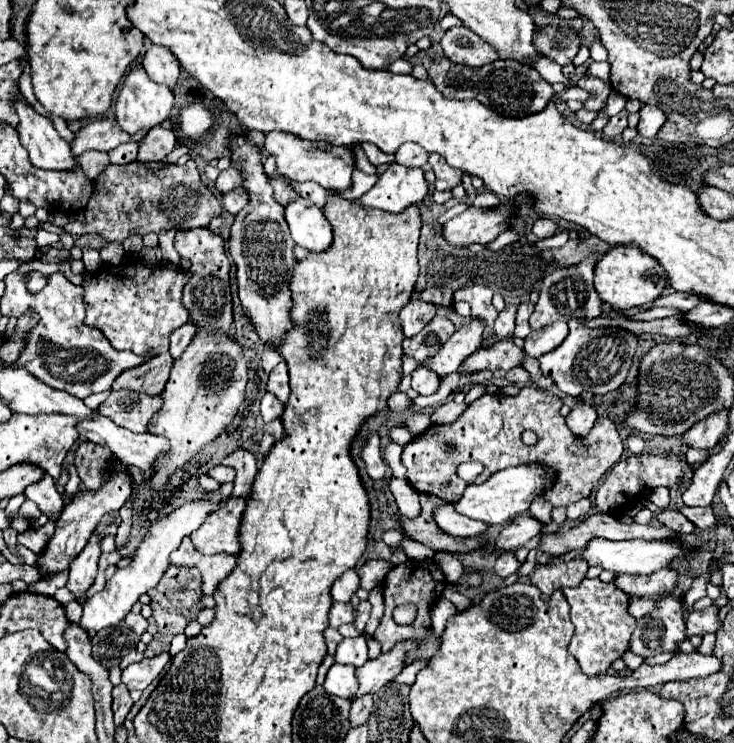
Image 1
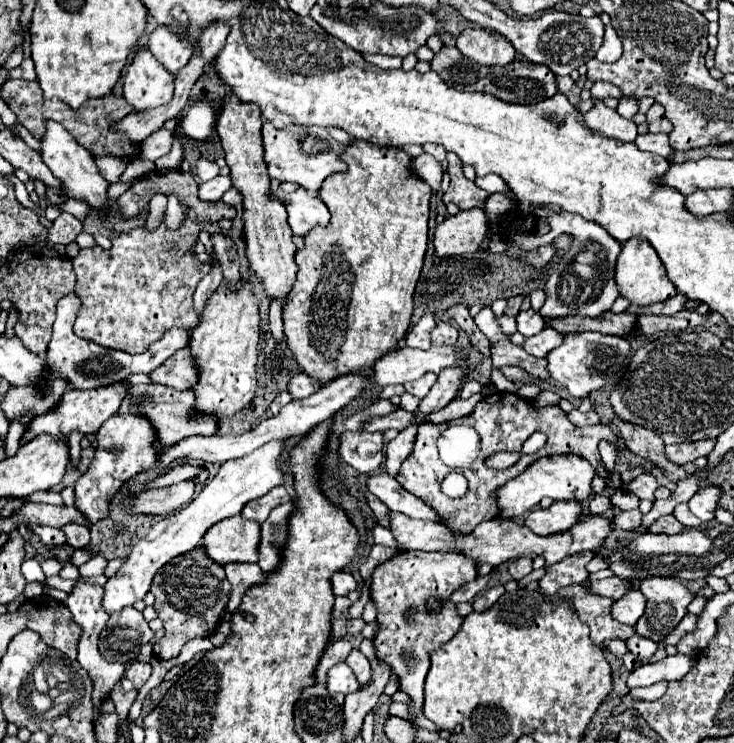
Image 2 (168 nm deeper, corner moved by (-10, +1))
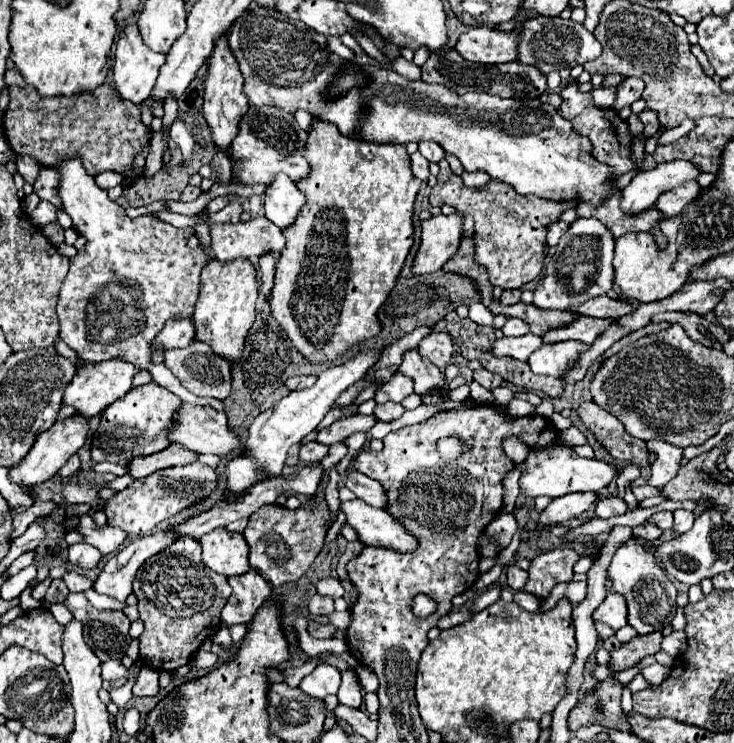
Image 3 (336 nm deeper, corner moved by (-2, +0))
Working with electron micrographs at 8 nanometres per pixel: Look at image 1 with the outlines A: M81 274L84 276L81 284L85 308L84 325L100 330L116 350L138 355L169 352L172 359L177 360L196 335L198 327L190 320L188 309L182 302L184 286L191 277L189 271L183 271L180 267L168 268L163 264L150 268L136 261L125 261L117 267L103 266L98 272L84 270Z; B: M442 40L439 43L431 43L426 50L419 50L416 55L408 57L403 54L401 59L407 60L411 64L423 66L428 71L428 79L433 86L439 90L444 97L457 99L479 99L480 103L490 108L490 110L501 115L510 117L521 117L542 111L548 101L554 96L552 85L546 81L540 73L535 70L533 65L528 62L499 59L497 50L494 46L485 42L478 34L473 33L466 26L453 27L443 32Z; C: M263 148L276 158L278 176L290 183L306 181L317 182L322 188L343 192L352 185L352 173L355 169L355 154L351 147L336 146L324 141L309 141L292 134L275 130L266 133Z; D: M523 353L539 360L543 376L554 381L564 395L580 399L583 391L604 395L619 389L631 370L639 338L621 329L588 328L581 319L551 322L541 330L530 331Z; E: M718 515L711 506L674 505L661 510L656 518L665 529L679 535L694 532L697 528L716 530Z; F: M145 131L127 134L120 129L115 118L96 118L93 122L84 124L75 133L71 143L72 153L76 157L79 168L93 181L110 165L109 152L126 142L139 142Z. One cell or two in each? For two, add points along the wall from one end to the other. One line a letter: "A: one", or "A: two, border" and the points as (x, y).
A: two, border (189, 320), (177, 327), (168, 336), (169, 351)
B: two, border (439, 43), (441, 50), (451, 61), (463, 65), (480, 66), (498, 59)
C: one
D: two, border (567, 323), (568, 331), (565, 338), (537, 359)
E: two, border (674, 506), (685, 517), (696, 528)
F: two, border (108, 153), (96, 149), (87, 149), (76, 157)

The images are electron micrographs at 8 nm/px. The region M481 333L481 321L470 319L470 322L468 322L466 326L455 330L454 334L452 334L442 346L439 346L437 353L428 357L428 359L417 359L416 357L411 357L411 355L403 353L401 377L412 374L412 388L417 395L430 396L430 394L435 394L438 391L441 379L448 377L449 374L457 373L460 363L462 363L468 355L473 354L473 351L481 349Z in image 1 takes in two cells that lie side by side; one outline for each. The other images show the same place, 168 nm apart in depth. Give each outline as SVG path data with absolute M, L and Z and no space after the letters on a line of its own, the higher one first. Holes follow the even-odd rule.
M470 319L466 326L458 328L448 340L439 346L436 354L428 359L417 359L411 355L402 355L401 377L415 373L416 369L431 370L437 378L444 379L449 374L457 373L460 363L473 351L481 349L481 321Z
M416 369L415 373L412 373L412 388L417 395L430 396L438 391L440 378L437 378L436 373L432 373L427 369Z

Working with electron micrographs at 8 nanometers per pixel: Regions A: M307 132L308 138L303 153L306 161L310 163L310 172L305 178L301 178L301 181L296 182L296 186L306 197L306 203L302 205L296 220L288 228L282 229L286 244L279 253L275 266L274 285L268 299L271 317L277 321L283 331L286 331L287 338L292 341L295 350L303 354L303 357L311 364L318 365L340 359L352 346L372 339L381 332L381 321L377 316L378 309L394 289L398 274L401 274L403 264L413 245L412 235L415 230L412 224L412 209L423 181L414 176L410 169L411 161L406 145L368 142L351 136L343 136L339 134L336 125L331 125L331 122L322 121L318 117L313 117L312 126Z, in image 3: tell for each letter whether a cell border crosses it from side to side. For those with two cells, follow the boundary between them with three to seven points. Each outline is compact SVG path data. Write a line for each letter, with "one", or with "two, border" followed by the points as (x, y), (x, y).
A: one

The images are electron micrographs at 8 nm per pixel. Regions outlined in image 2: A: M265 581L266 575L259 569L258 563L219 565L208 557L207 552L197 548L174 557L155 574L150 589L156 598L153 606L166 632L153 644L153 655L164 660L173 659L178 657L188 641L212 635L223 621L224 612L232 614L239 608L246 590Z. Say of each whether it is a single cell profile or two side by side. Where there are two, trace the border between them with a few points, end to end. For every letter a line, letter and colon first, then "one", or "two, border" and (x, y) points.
A: two, border (223, 565), (223, 571), (230, 587), (225, 604), (227, 610)

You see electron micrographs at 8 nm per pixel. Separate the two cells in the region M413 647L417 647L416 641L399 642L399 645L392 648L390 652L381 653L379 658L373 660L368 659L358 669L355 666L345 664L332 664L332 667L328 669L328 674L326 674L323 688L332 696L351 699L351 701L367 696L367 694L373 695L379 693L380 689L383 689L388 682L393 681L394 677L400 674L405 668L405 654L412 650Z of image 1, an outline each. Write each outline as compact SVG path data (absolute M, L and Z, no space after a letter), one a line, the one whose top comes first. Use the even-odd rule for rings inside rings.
M416 641L399 642L390 652L381 653L379 658L365 662L356 670L358 687L352 695L351 701L367 696L367 694L379 693L388 682L400 674L405 668L405 654L417 647Z
M332 664L323 682L324 690L332 696L351 699L359 686L355 674L356 670L355 666Z

